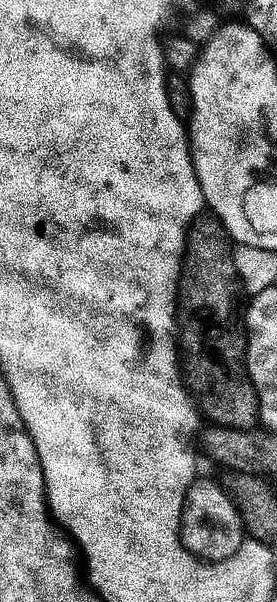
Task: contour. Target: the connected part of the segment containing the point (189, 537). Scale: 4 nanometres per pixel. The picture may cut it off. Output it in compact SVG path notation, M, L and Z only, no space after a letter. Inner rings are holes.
M205 477L195 479L182 510L182 540L186 548L205 562L223 563L236 557L247 538L247 529L230 491Z

